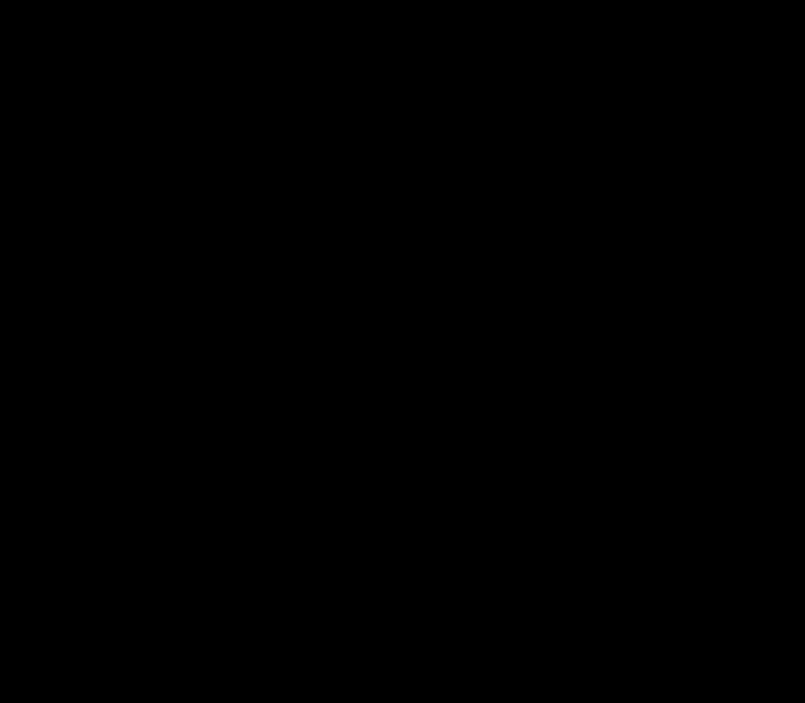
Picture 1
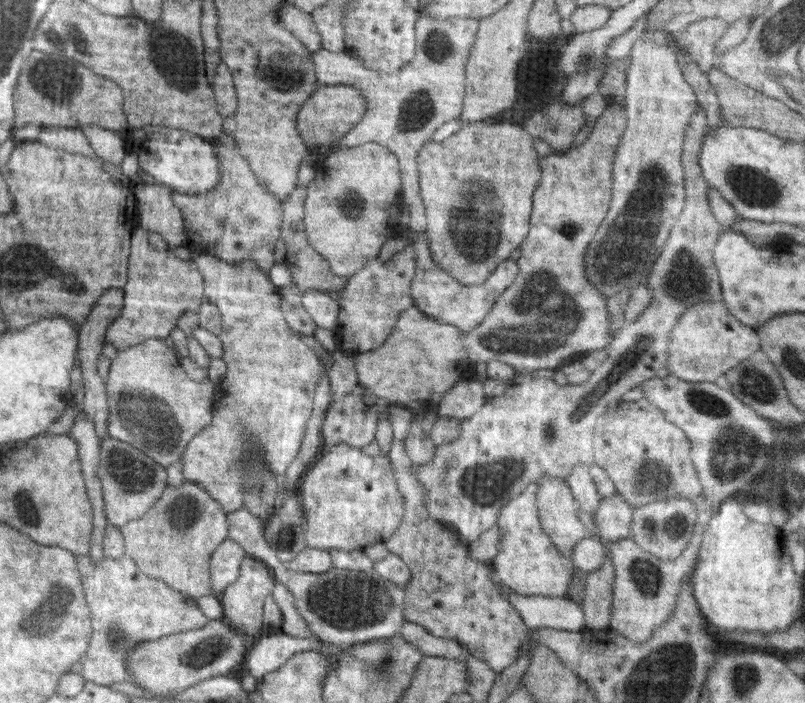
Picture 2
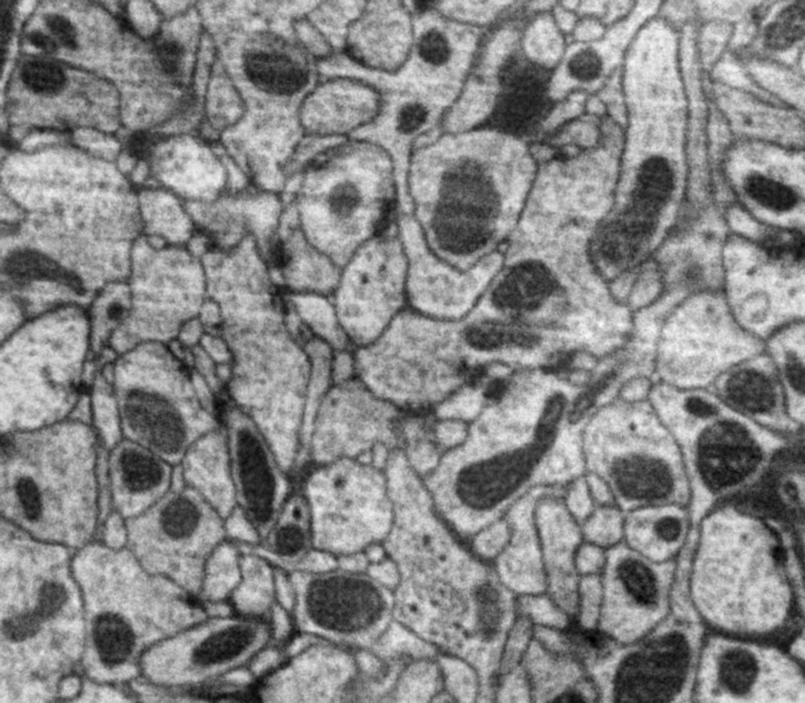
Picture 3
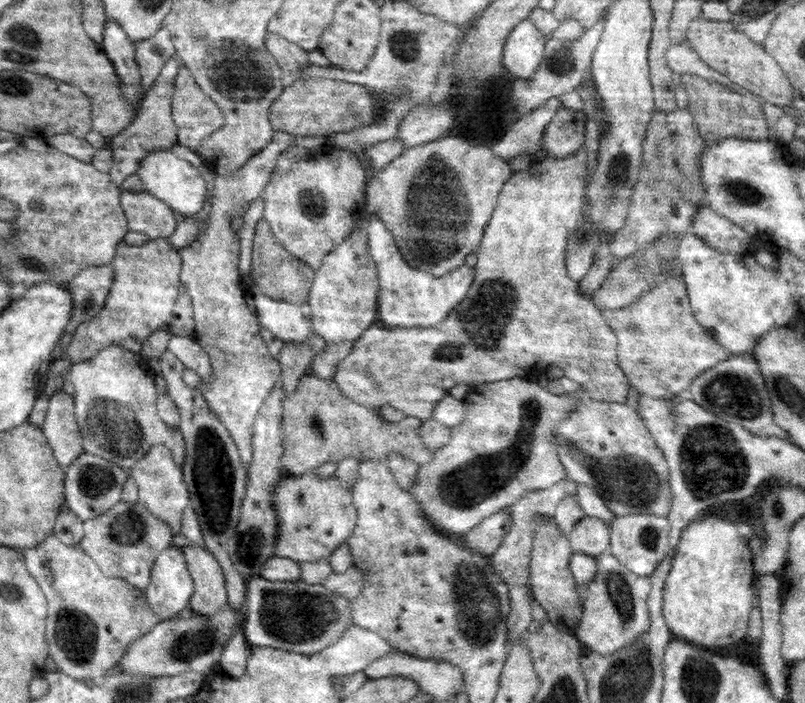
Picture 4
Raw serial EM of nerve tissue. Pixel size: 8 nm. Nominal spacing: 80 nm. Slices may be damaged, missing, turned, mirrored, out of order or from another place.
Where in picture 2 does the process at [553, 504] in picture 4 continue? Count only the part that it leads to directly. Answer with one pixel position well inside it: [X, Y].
[542, 571]

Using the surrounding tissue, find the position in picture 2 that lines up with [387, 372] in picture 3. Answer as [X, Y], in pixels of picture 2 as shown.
[391, 371]

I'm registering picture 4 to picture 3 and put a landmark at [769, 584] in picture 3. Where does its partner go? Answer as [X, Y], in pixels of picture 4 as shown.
[739, 593]

